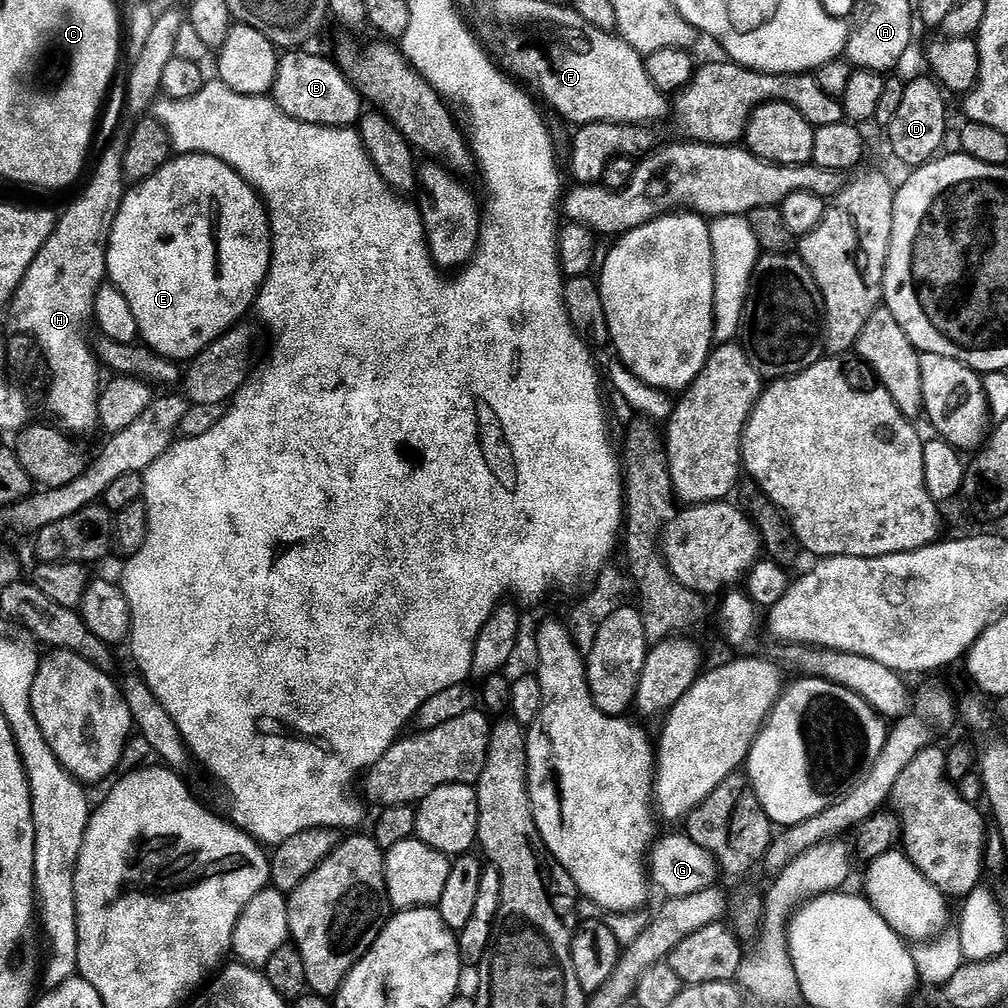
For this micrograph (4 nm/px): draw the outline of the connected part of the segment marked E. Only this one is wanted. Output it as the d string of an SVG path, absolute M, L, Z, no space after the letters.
M201 152L180 154L161 166L150 178L139 181L125 191L124 201L116 215L106 251L107 279L113 288L117 288L124 295L126 302L130 302L130 311L134 313L134 319L138 322L139 339L157 356L165 356L173 362L187 362L202 350L206 350L206 346L214 343L222 333L241 323L245 319L244 315L255 305L260 288L272 265L272 221L268 219L268 209L260 199L260 193L254 191L226 162Z

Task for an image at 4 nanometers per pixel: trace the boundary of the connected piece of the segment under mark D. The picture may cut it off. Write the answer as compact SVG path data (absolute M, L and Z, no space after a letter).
M931 75L916 76L905 83L898 114L894 114L894 118L886 126L888 144L902 163L912 164L911 166L927 164L941 151L939 148L948 136L948 104L944 99L944 89Z

